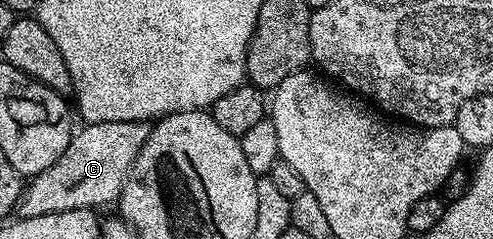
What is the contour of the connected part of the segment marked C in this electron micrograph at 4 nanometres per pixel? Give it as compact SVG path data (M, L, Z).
M134 120L133 122L97 122L84 123L83 129L76 131L71 137L69 146L65 146L65 154L49 166L49 170L41 170L41 174L30 177L19 197L17 212L20 217L40 216L41 214L61 214L65 210L81 210L89 208L99 210L102 204L114 205L123 192L129 170L141 150L145 146L145 138L151 133L151 124Z

